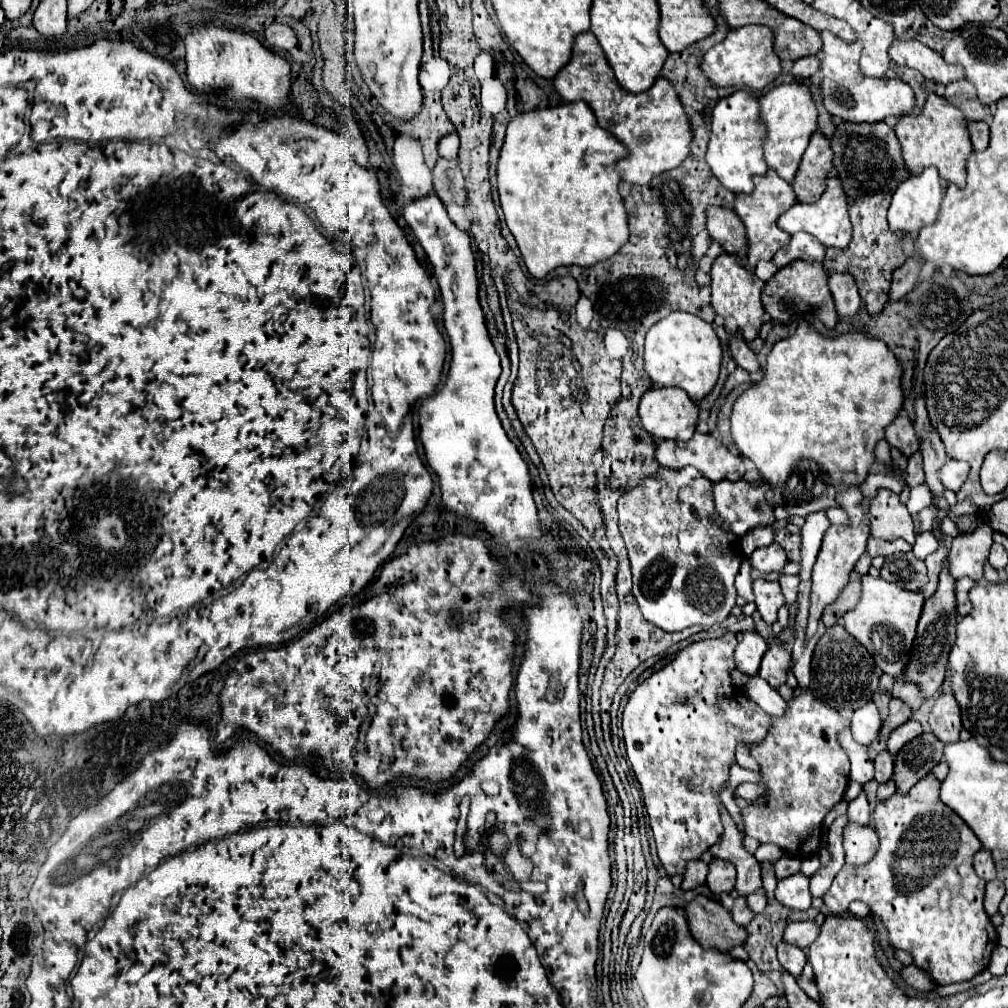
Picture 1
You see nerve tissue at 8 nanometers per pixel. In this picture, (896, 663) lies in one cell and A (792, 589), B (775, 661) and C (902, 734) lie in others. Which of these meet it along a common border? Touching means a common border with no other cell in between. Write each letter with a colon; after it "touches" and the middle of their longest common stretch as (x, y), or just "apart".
A: apart
B: apart
C: apart

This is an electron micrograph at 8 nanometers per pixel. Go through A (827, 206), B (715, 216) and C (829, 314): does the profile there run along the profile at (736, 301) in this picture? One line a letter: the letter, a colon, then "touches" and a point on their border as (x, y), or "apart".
A: apart
B: touches (731, 254)
C: touches (761, 298)

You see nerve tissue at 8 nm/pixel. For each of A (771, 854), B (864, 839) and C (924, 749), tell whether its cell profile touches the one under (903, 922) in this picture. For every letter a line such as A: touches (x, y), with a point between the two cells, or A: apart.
A: apart
B: touches (874, 853)
C: touches (914, 785)

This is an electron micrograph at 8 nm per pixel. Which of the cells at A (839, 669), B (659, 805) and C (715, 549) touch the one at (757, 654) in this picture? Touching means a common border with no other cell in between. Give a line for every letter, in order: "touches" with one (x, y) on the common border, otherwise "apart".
A: apart
B: touches (734, 651)
C: apart

